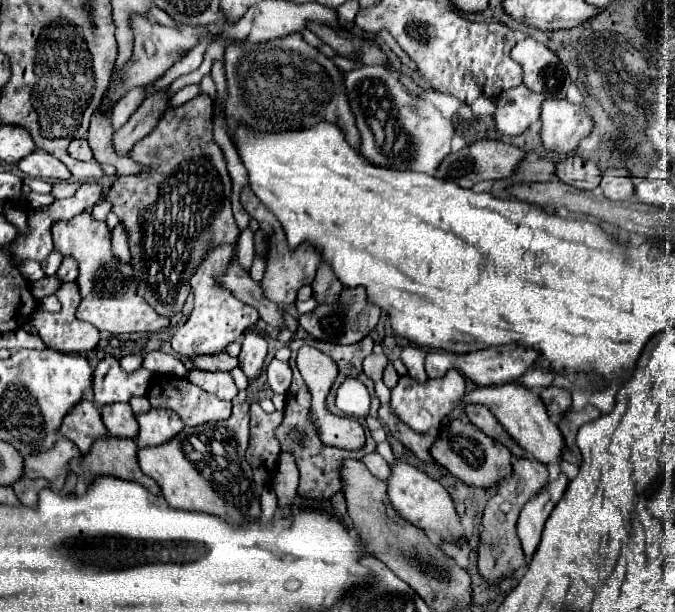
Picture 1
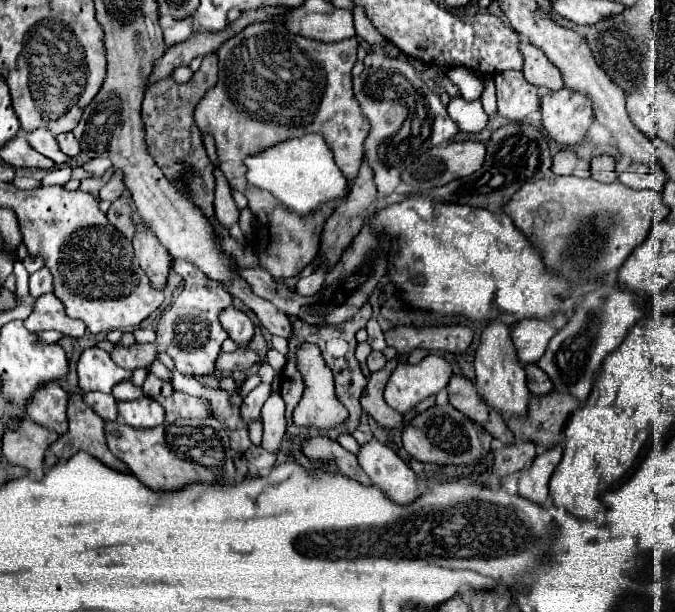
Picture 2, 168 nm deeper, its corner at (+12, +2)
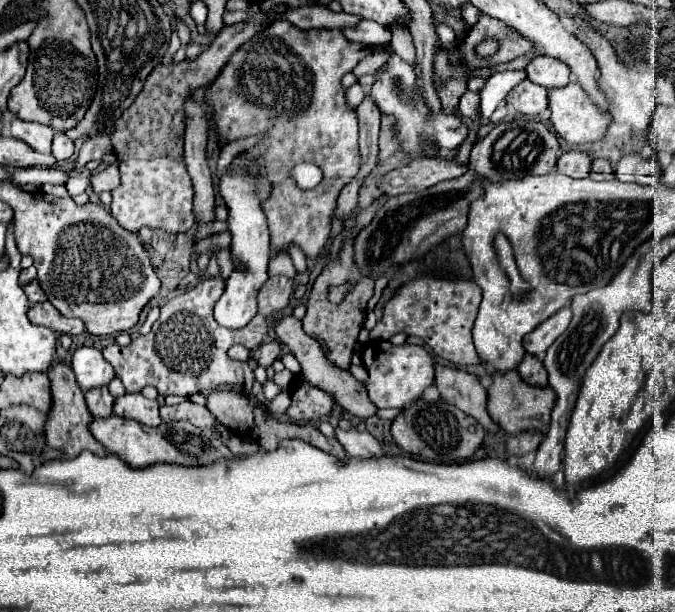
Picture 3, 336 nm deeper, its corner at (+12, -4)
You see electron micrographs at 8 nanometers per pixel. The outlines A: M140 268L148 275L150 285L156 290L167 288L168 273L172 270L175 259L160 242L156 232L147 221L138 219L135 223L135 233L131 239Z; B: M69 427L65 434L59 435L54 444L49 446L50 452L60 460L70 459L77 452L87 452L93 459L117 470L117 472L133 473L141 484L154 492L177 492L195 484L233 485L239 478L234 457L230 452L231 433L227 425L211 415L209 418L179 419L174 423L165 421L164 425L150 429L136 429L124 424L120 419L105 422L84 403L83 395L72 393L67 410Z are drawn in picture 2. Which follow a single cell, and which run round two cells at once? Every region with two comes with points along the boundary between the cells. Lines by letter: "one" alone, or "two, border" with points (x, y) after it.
A: one
B: two, border (105, 422), (104, 437), (107, 447), (131, 472)

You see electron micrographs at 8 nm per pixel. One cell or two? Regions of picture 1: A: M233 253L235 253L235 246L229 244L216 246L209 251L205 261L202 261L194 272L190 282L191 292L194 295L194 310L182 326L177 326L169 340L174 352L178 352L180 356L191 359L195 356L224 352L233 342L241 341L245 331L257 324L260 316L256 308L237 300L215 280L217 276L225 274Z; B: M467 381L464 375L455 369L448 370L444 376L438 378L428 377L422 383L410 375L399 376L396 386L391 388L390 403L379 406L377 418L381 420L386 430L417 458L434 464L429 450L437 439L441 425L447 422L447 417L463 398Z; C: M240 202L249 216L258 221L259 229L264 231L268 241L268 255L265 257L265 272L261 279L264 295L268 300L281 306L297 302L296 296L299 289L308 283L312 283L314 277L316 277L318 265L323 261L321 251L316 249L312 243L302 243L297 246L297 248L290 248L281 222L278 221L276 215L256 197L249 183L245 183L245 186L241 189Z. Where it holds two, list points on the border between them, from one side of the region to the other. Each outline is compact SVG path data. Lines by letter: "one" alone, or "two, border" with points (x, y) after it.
A: one
B: two, border (390, 402), (390, 406), (396, 415), (414, 430), (420, 432), (434, 430), (436, 432)
C: one

